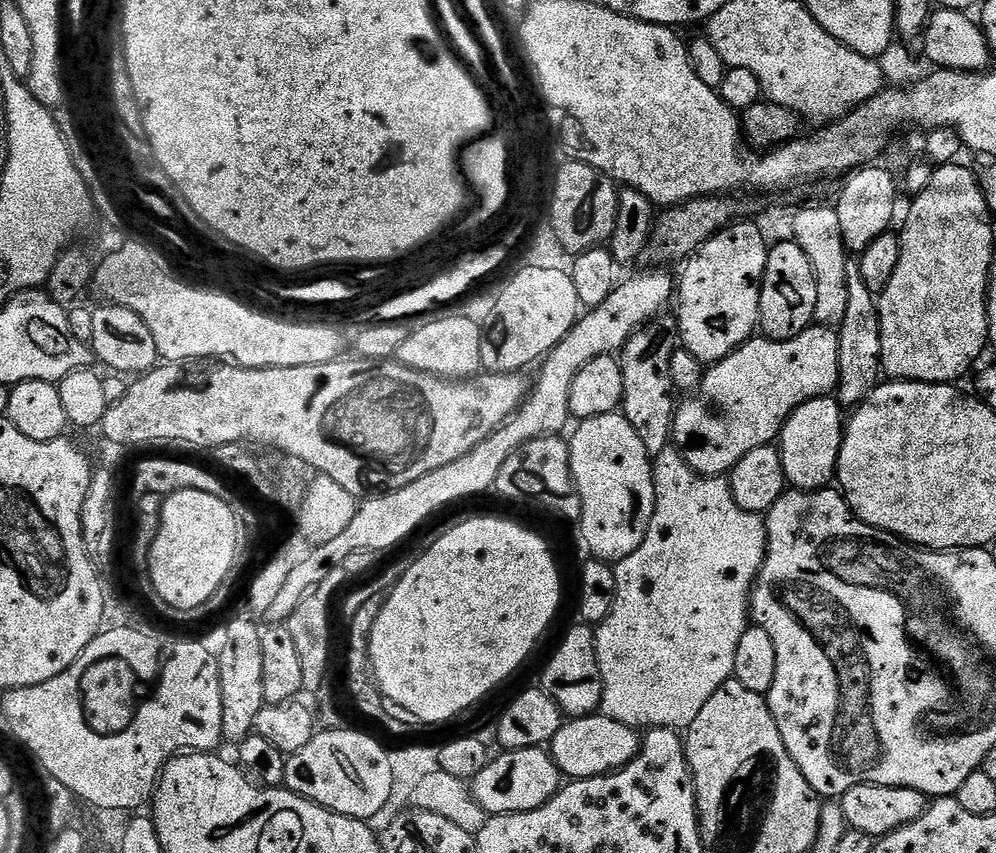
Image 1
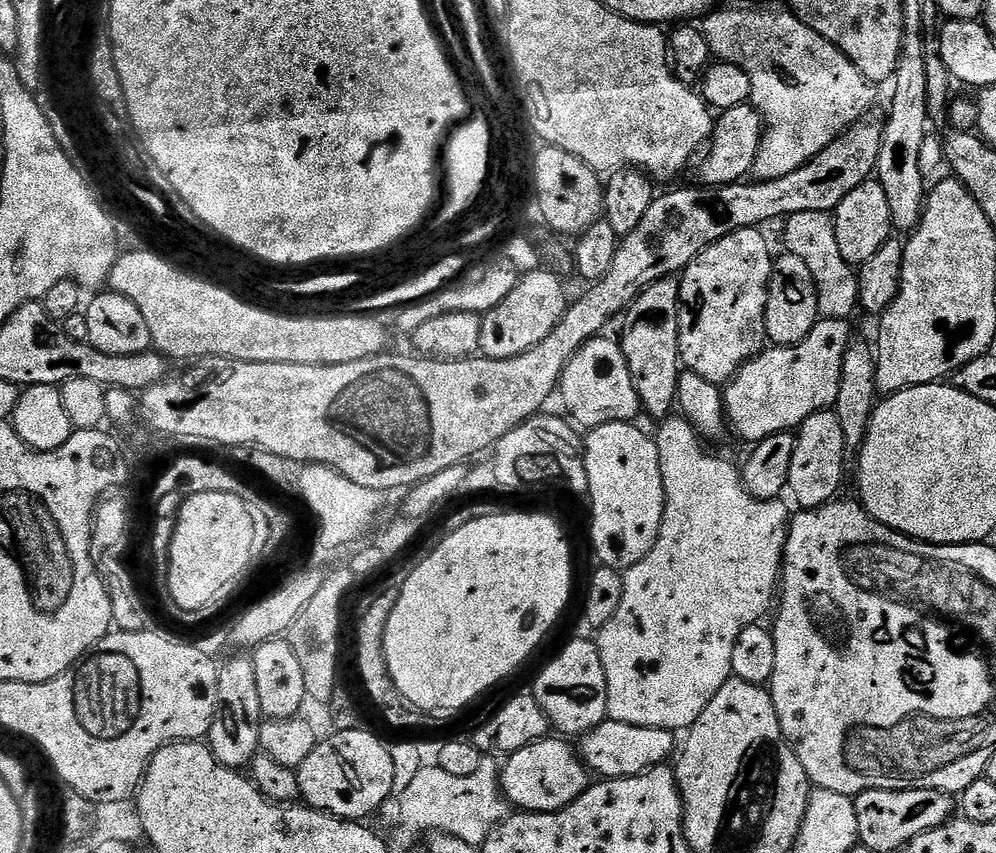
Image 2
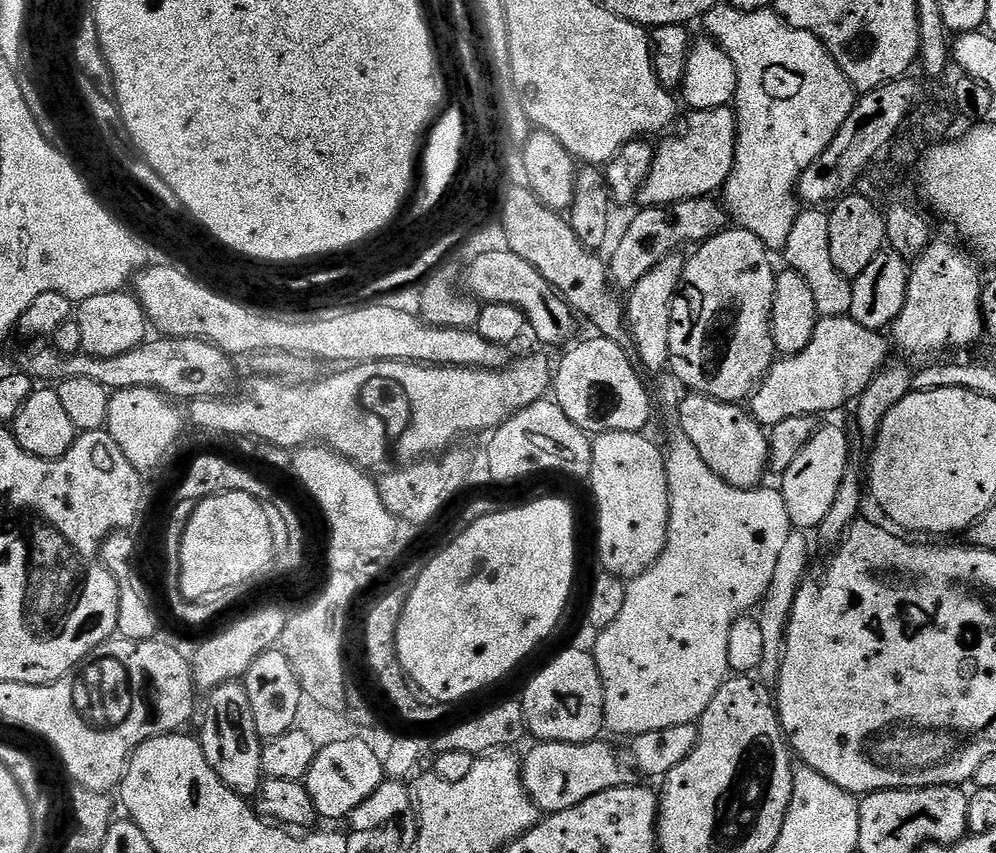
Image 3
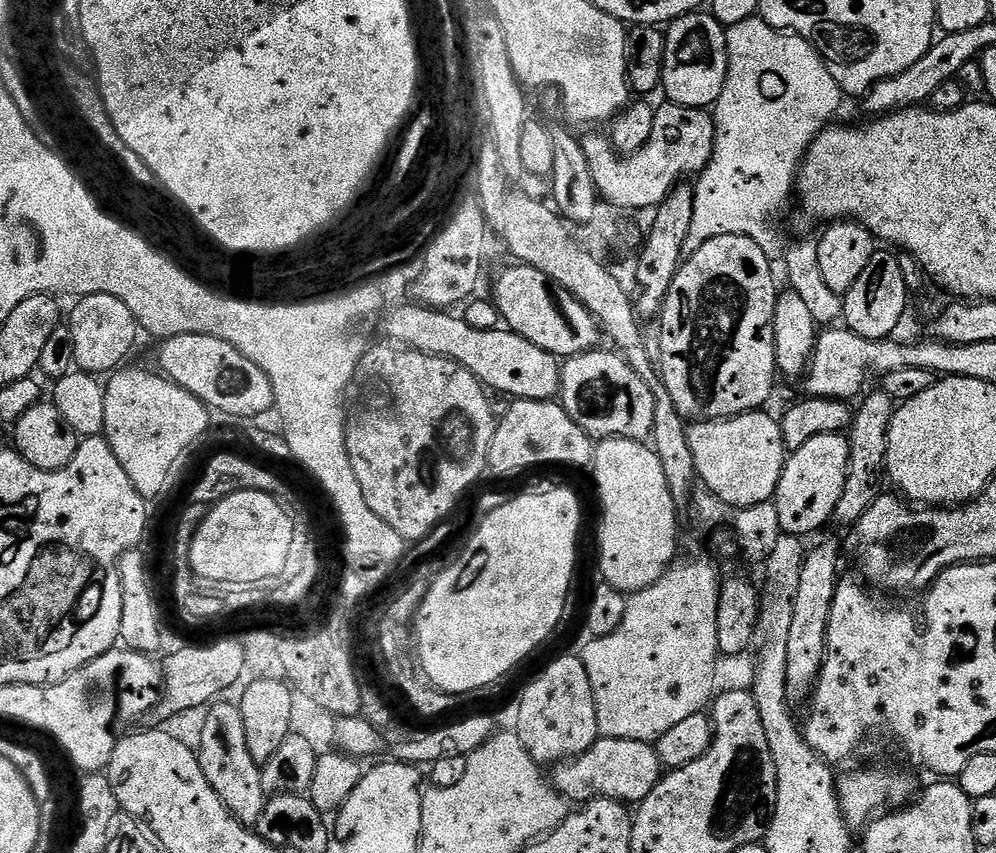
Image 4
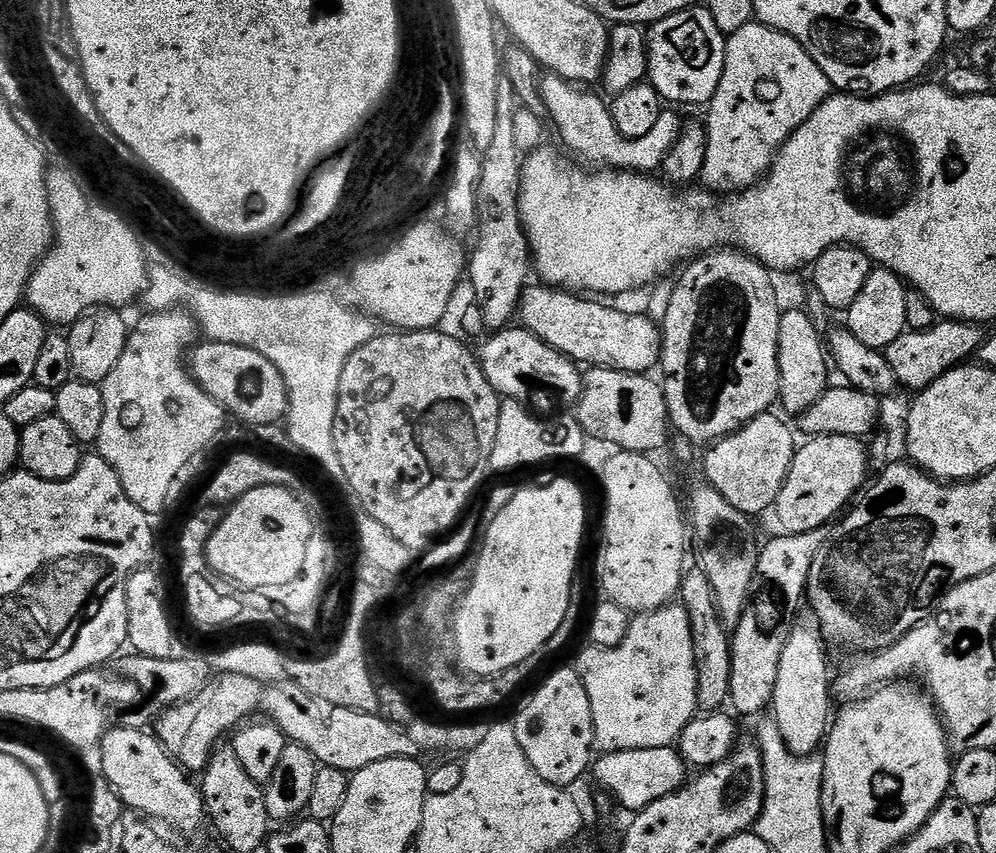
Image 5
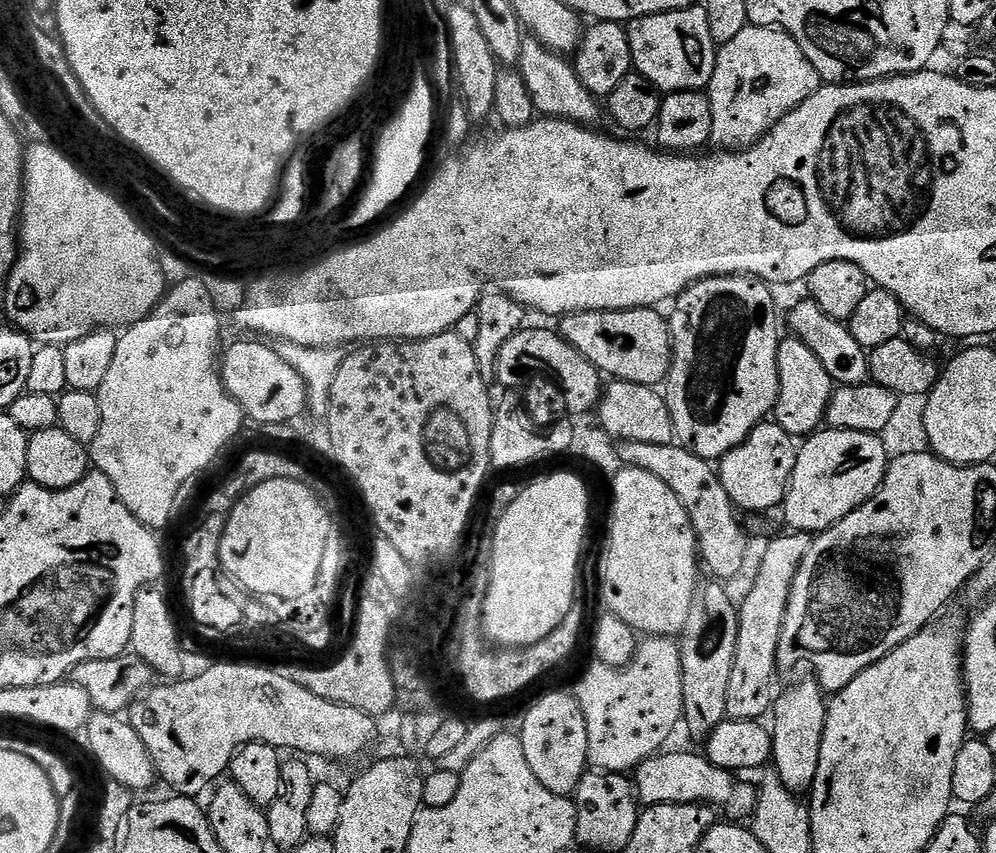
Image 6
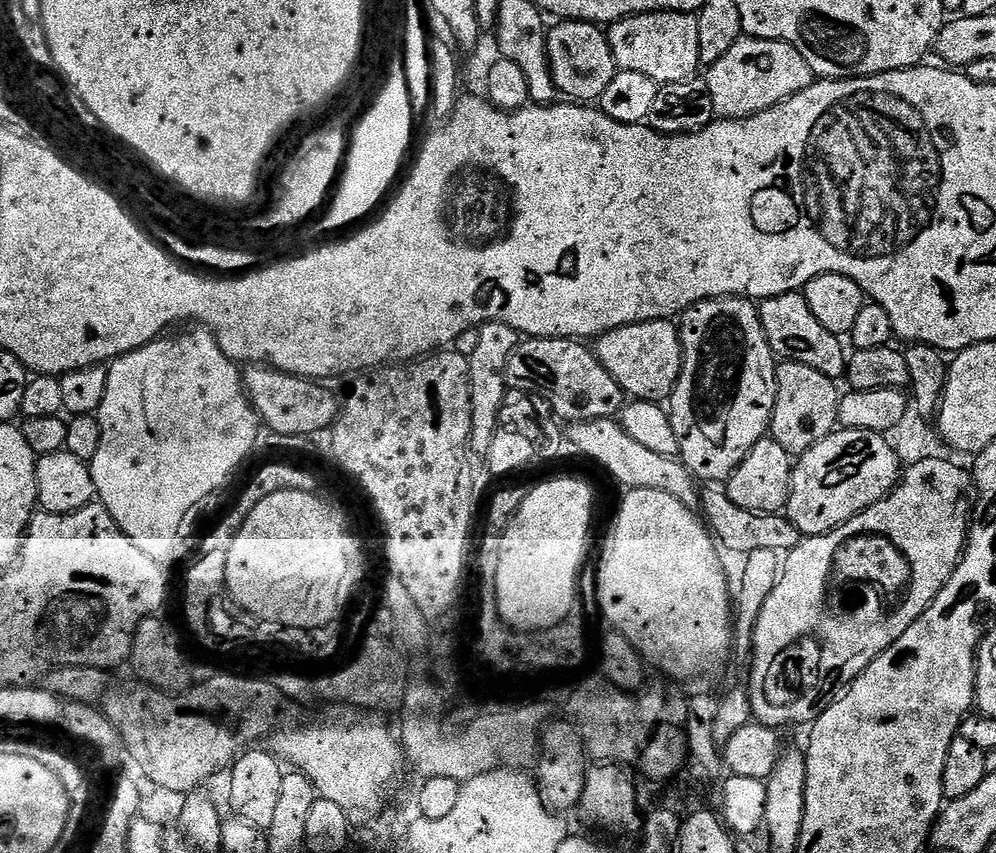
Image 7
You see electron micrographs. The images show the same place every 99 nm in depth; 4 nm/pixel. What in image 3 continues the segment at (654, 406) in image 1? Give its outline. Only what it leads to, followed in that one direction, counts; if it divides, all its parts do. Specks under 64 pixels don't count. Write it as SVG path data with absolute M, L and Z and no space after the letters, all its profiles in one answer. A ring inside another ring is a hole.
M673 254L662 258L654 270L650 270L627 293L626 327L630 337L631 347L636 347L634 356L641 365L645 364L652 372L663 373L668 368L670 358L670 310L672 299L680 285L685 257Z

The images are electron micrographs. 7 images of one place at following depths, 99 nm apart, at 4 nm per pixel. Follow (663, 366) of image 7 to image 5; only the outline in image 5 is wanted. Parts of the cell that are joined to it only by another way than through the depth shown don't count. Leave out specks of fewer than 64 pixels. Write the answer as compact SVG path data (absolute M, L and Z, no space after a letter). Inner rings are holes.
M551 286L532 287L525 287L524 295L520 298L519 323L538 338L542 338L542 342L546 342L563 356L569 356L572 360L575 360L577 365L641 374L651 373L653 371L651 368L655 369L659 365L662 332L653 320L648 319L647 315L622 314L615 306L608 305L607 308L606 305L599 304L599 302L604 303L599 299L585 298L583 295L573 294L568 290Z

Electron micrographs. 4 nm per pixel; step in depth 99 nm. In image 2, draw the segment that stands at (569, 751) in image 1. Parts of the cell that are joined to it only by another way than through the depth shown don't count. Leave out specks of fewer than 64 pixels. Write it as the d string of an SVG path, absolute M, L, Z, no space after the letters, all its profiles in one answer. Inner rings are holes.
M603 720L578 740L578 751L589 773L605 780L621 780L649 772L673 759L678 748L677 733L671 728L658 726L630 726L617 720Z

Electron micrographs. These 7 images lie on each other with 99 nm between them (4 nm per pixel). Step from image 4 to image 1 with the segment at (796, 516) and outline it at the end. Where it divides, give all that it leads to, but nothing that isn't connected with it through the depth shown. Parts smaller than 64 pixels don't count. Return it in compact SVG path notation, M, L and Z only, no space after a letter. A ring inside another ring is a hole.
M819 396L789 414L778 437L784 479L793 489L814 492L833 483L840 447L844 441L846 416L839 399Z

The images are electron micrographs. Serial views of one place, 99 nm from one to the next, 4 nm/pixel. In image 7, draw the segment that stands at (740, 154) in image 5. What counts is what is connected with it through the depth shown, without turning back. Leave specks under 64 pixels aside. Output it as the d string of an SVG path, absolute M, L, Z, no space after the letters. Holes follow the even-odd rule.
M744 36L718 62L707 65L706 79L712 110L720 118L743 118L780 104L786 98L809 88L814 82L812 68L787 40L767 40Z

